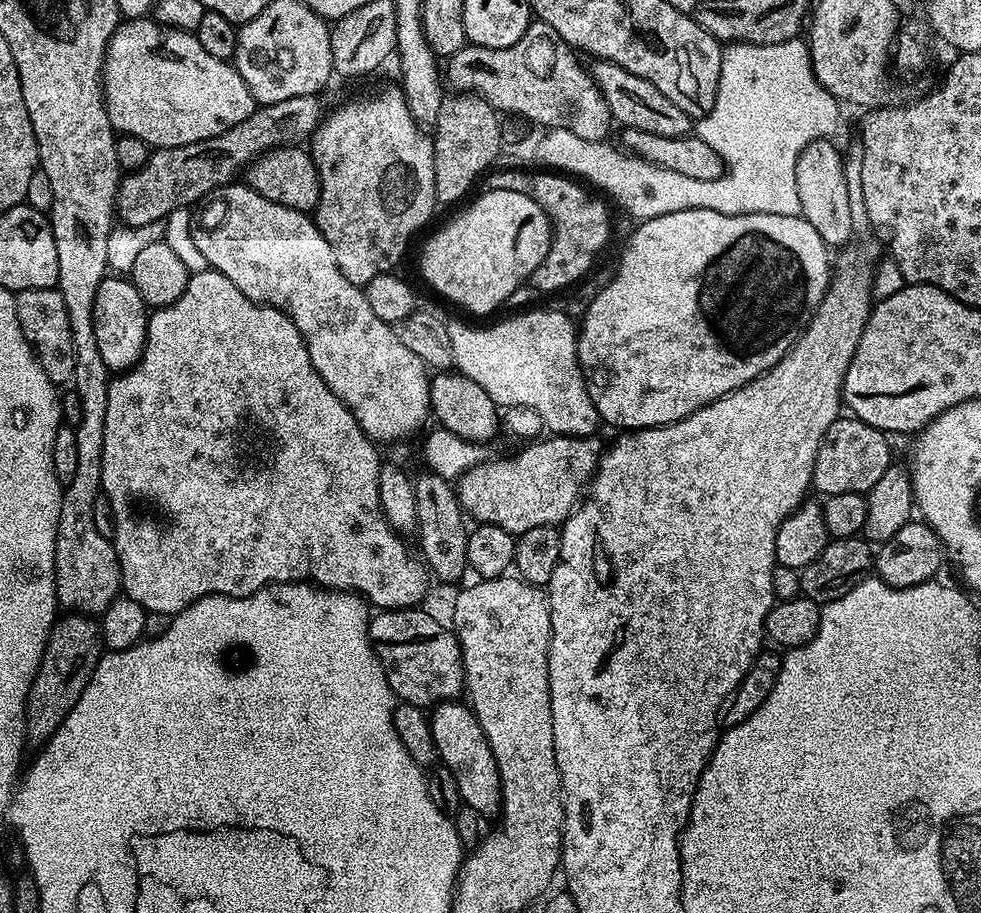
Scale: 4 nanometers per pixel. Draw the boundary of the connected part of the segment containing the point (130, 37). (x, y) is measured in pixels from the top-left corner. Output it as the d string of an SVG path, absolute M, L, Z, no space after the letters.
M141 18L139 20L125 19L120 27L116 29L116 32L108 43L108 53L104 59L104 75L102 79L104 82L104 105L108 111L108 117L113 129L122 136L142 138L148 143L149 149L152 150L177 148L178 146L186 146L187 144L214 138L226 130L238 126L240 122L246 122L246 118L250 118L258 107L256 100L252 97L250 90L246 86L246 82L242 82L238 70L229 61L214 58L214 54L206 54L206 49L202 47L202 42L198 42L195 34L181 32L178 28L168 28L165 24L157 24L155 19L152 18Z

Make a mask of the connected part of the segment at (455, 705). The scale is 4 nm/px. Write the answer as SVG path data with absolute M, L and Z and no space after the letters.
M446 700L431 709L430 719L434 746L439 763L454 774L463 807L473 808L481 818L495 817L500 811L500 775L490 742L478 722L476 713L467 703Z

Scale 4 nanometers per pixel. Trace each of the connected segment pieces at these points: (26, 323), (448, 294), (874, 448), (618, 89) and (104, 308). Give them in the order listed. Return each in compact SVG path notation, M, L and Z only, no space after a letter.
M39 288L38 290L22 290L15 293L18 326L22 326L22 334L26 342L34 350L38 358L38 366L46 370L46 378L57 386L66 385L74 374L74 334L70 334L70 314L66 314L66 302L62 302L59 288Z
M484 190L465 212L458 213L445 228L438 229L425 242L424 253L420 256L420 272L438 295L461 304L468 312L484 316L499 304L507 305L510 294L531 281L534 270L538 270L546 258L553 239L552 224L534 198L514 190Z
M851 414L841 415L832 423L830 430L826 430L822 446L818 450L818 458L814 462L812 488L820 491L821 497L824 498L855 492L867 494L894 462L888 440L889 437L874 426L857 420Z
M596 60L593 65L590 68L592 80L606 98L606 106L610 106L610 114L617 125L646 130L646 134L660 134L662 138L682 138L693 131L693 117L688 116L686 110L678 110L678 106L674 106L658 86L650 86L646 78L638 78L609 60Z
M120 274L104 277L98 286L98 294L94 294L94 338L98 341L102 362L106 362L109 373L127 372L140 361L148 333L149 315L150 309L131 279Z

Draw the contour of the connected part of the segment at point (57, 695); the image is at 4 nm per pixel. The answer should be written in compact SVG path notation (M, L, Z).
M64 614L57 619L52 633L43 641L36 677L24 709L26 736L31 743L33 740L36 746L43 746L51 741L78 698L82 698L105 651L99 623L93 617L87 614Z

